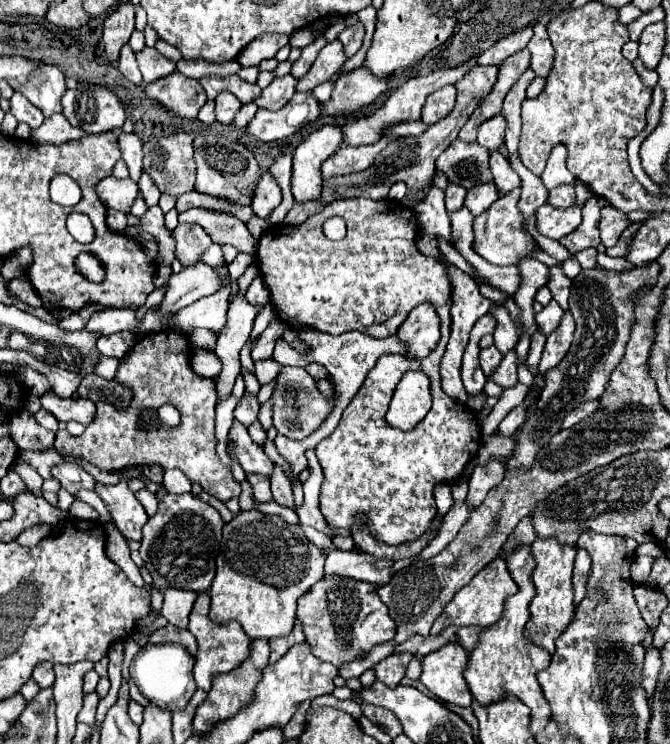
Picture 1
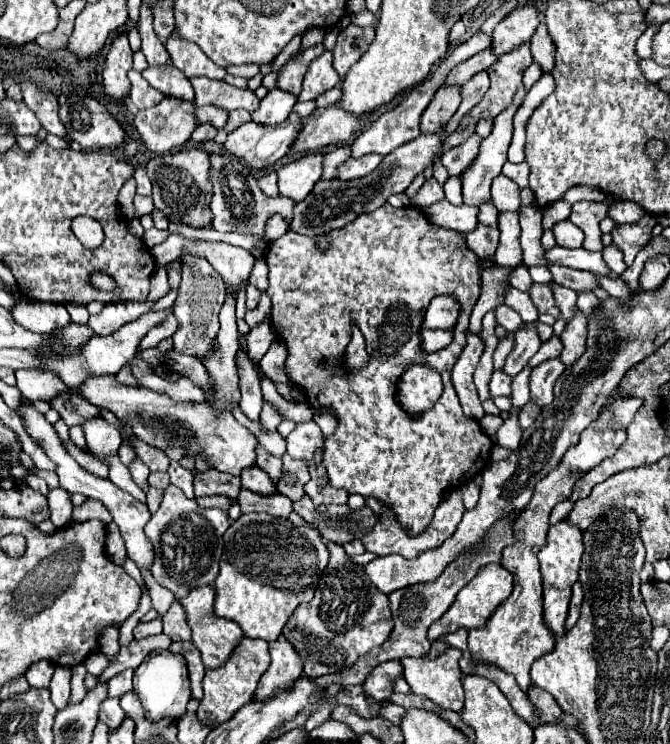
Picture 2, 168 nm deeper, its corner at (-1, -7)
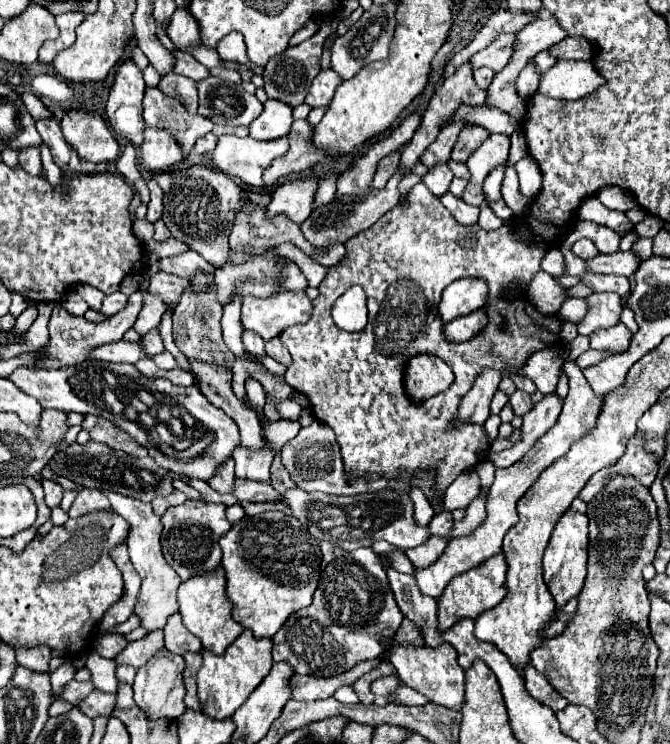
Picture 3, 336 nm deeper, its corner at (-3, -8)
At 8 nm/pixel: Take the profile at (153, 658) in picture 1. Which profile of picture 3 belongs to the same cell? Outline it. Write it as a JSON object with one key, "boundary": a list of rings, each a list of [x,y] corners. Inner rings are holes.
{"boundary":[[[158,652],[154,654],[138,672],[136,672],[136,680],[132,684],[134,688],[134,700],[136,704],[146,712],[146,716],[150,720],[160,720],[160,718],[178,718],[186,712],[184,706],[184,696],[186,696],[186,688],[184,688],[184,680],[182,680],[182,672],[178,668],[178,662],[170,658],[172,654],[168,652]]]}

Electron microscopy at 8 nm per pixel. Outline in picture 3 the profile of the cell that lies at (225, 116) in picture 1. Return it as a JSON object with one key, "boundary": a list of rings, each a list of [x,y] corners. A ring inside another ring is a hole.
{"boundary":[[[146,88],[142,106],[144,106],[142,116],[146,124],[170,130],[176,136],[176,140],[182,144],[186,154],[194,146],[196,138],[212,132],[214,128],[210,120],[204,120],[204,116],[200,114],[186,112],[176,98],[164,96],[158,88]]]}

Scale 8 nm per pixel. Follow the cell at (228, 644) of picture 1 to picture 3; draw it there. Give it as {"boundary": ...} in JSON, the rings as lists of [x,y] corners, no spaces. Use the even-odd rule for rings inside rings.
{"boundary":[[[216,570],[212,574],[194,576],[180,584],[178,588],[178,604],[184,626],[202,640],[202,648],[214,654],[224,654],[226,648],[240,636],[242,626],[232,620],[230,616],[230,602],[226,600],[226,578],[222,570]]]}

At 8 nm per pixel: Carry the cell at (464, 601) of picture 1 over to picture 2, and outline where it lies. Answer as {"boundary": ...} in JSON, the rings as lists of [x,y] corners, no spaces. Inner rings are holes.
{"boundary":[[[500,563],[484,565],[484,567],[476,573],[476,577],[474,577],[466,587],[460,589],[460,593],[456,595],[454,603],[450,605],[450,609],[448,609],[436,623],[432,623],[432,627],[430,627],[430,631],[428,631],[428,639],[430,639],[430,641],[436,641],[436,639],[440,639],[442,635],[448,635],[448,633],[458,631],[460,627],[466,627],[466,629],[478,629],[478,627],[482,627],[482,625],[488,621],[488,617],[494,613],[494,609],[496,609],[502,601],[508,599],[512,587],[514,587],[514,585],[512,585],[512,575],[510,575]]]}

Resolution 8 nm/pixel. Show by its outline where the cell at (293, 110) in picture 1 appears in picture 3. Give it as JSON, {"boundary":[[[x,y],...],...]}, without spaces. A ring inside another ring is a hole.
{"boundary":[[[224,134],[218,138],[212,160],[224,174],[238,176],[252,188],[262,188],[264,170],[284,152],[288,152],[288,136],[280,140],[254,140],[250,136],[238,138],[236,134]]]}

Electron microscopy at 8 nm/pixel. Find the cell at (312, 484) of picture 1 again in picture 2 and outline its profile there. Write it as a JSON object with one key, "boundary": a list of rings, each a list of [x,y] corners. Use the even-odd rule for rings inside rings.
{"boundary":[[[330,409],[316,412],[314,414],[313,420],[321,428],[324,438],[327,438],[334,433],[337,421],[334,412],[330,411]]]}

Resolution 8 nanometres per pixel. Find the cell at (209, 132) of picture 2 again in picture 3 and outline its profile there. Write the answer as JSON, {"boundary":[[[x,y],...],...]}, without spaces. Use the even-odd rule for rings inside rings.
{"boundary":[[[210,132],[210,134],[202,136],[200,140],[196,140],[194,150],[196,150],[198,154],[208,154],[208,152],[212,152],[212,150],[216,148],[216,142],[218,142],[218,138],[216,138],[216,136]]]}

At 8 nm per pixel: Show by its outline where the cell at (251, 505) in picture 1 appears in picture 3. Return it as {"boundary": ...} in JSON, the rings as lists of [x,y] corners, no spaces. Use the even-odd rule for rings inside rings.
{"boundary":[[[236,480],[234,496],[238,498],[238,502],[278,502],[280,500],[280,494],[270,484],[252,482],[252,480]]]}

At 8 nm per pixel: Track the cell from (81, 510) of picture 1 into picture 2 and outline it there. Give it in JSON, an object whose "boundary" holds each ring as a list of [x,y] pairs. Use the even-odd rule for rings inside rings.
{"boundary":[[[86,499],[84,505],[74,507],[72,513],[74,521],[90,521],[90,519],[100,519],[104,523],[112,521],[112,515],[108,513],[108,509],[98,501],[98,499]]]}

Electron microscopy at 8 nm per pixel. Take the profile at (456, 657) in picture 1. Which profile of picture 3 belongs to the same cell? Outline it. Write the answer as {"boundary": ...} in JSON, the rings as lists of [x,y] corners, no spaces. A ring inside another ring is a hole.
{"boundary":[[[440,644],[438,648],[396,646],[396,648],[392,648],[392,654],[388,660],[394,664],[398,678],[406,686],[424,694],[430,702],[442,704],[446,708],[462,710],[462,706],[464,706],[464,670],[456,662],[454,646],[450,646],[450,644]]]}

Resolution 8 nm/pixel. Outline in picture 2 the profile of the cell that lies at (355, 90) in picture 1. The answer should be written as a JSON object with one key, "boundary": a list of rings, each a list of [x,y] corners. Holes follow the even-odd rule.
{"boundary":[[[336,105],[328,109],[314,109],[312,115],[302,117],[302,129],[290,147],[290,153],[308,155],[324,151],[328,145],[344,145],[360,129],[362,119],[350,115]]]}

